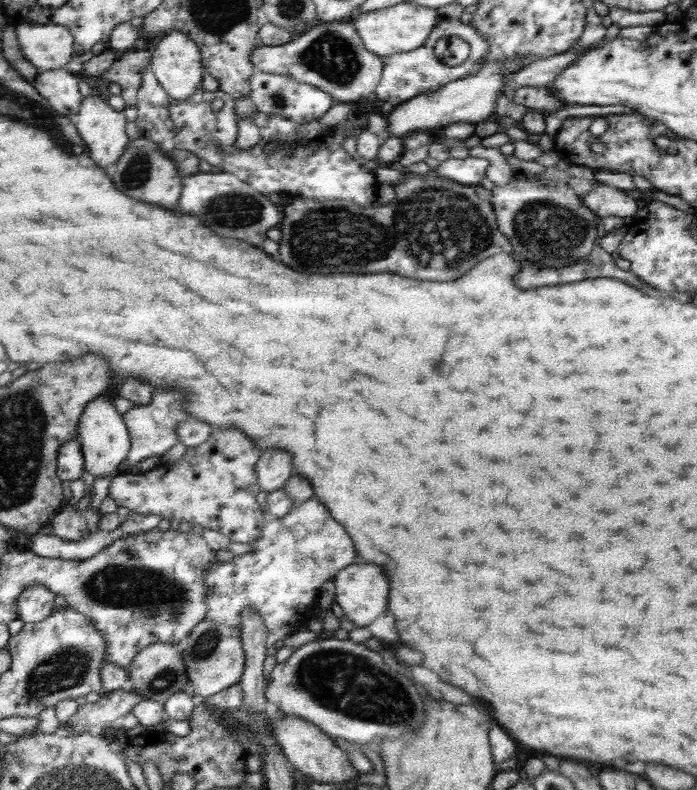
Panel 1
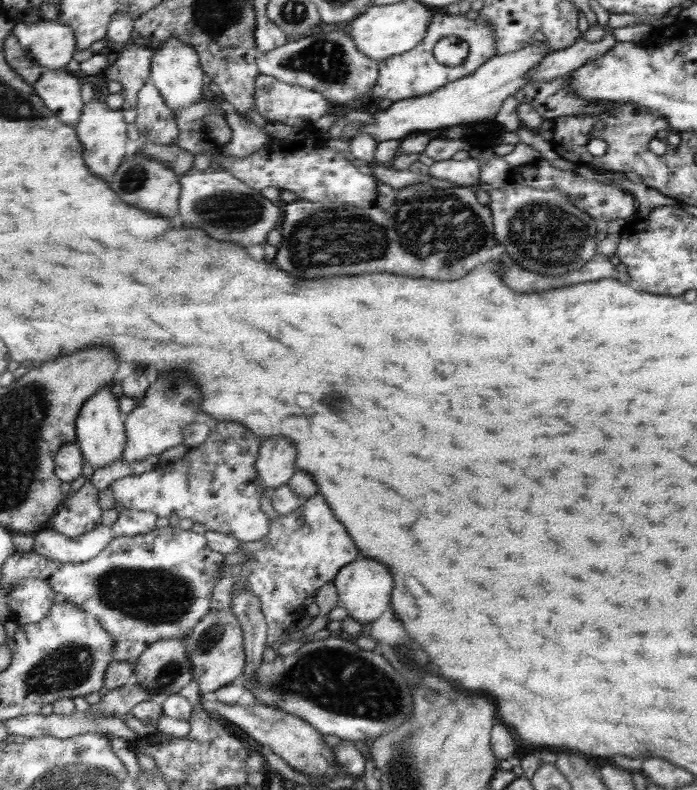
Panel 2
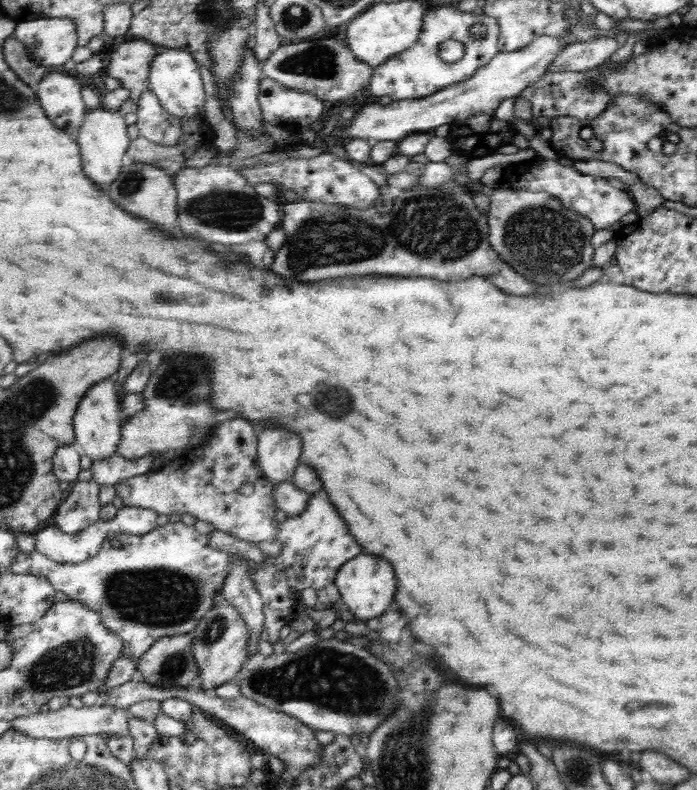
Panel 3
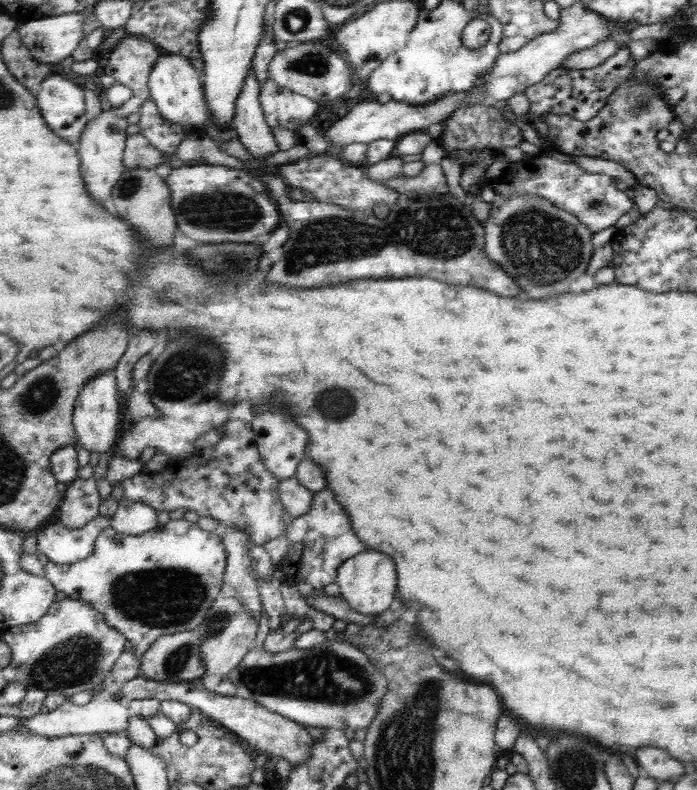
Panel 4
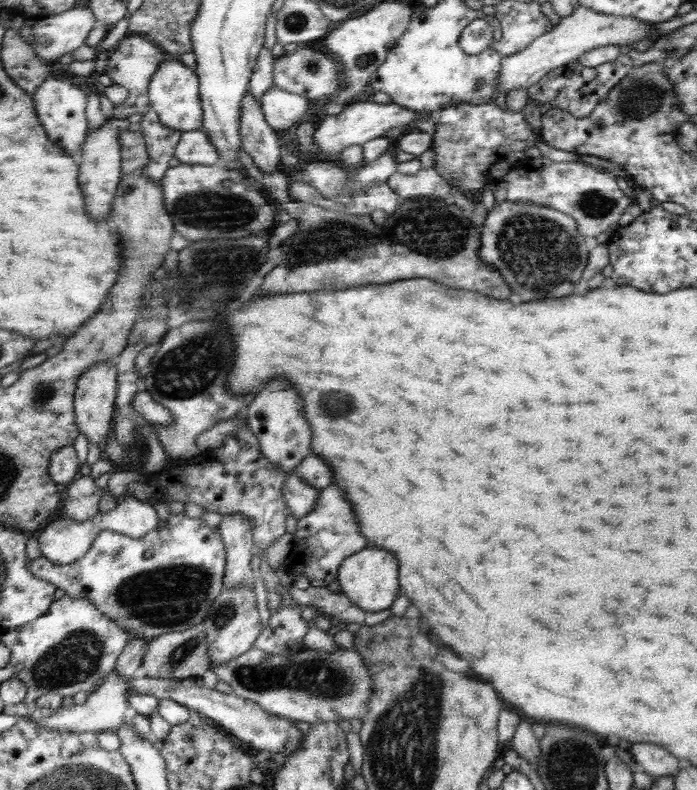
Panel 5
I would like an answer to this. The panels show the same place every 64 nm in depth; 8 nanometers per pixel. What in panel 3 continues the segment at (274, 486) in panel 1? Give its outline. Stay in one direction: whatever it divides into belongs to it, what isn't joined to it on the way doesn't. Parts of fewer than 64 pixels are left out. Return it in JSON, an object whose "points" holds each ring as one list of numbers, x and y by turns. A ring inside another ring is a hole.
{"points":[[277,426,255,428,259,434,259,466,263,468,263,474,275,486,291,482,303,460,301,436]]}

